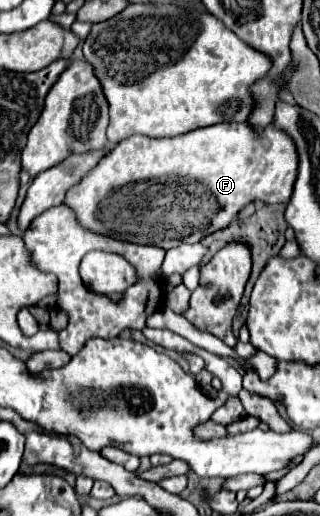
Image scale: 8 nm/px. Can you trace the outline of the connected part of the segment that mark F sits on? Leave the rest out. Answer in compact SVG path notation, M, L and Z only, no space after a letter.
M226 122L166 140L130 136L118 142L112 152L100 158L94 170L66 192L64 204L74 210L78 224L90 232L168 250L184 242L200 242L202 228L204 236L226 228L248 202L260 200L264 204L286 204L296 180L296 166L298 154L292 138L272 124L268 124L262 134L256 134L246 122Z

